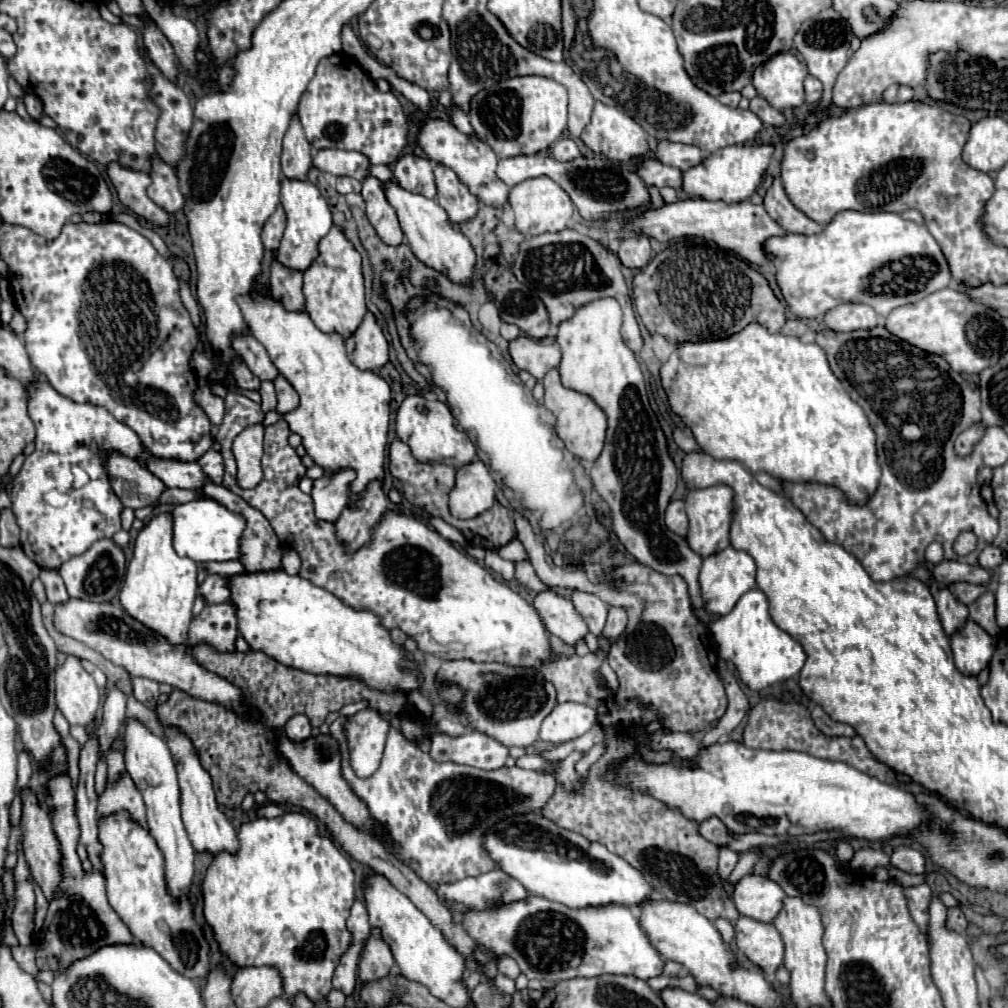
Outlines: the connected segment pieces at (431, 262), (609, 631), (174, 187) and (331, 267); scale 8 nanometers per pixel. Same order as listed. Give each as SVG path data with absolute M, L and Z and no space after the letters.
M396 181L384 183L384 189L386 189L386 197L388 197L390 205L398 213L402 231L404 231L408 243L410 243L412 253L422 263L426 263L428 267L446 275L452 283L470 287L474 267L476 267L476 253L474 253L468 237L456 225L450 223L448 213L434 199L426 199L422 195L414 195L410 191L404 191L402 187L396 185Z
M610 607L608 621L606 621L606 637L610 637L610 639L620 637L626 629L626 623L628 623L626 609L624 607Z
M154 157L152 161L152 173L150 173L152 185L148 189L148 195L154 203L158 203L168 213L180 213L184 209L184 195L178 185L178 177L170 165L166 165L160 157Z
M332 227L330 233L320 241L318 249L320 255L316 257L314 265L304 273L306 311L320 331L338 333L344 339L348 339L356 333L366 315L360 255L344 237L340 227Z

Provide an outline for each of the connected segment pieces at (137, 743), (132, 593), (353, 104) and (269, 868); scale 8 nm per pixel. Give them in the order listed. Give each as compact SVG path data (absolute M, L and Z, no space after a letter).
M128 719L124 727L124 759L126 759L126 769L136 789L144 797L144 803L148 809L150 835L156 839L160 851L164 853L168 889L174 895L188 893L192 875L194 875L194 847L180 819L180 787L176 781L176 769L174 769L170 751L164 739L152 733L142 721Z
M170 511L158 513L150 519L150 523L138 533L134 543L134 555L128 563L124 587L120 591L122 607L138 621L142 621L148 629L162 633L168 637L172 645L184 643L188 625L192 621L192 605L198 589L198 563L180 557L172 547L174 537L174 517Z
M346 53L320 59L314 79L300 97L298 117L314 149L360 151L370 157L372 165L394 165L408 147L410 123L398 97L380 93L368 73Z
M284 813L280 817L274 819L254 819L248 823L242 823L238 829L238 841L240 841L240 849L232 855L228 851L222 851L214 857L214 861L210 863L204 883L202 883L202 895L204 895L204 917L208 921L208 925L214 929L214 935L220 943L220 949L240 967L244 965L272 965L276 967L282 977L284 977L284 993L288 999L292 999L298 991L304 991L308 995L310 1001L320 1001L324 999L332 985L332 973L340 961L340 955L346 951L346 947L350 945L350 933L346 929L346 919L350 913L350 907L354 903L354 871L346 859L346 855L342 853L342 849L334 843L334 839L330 839L328 835L322 835L320 825L314 817L306 815L306 813Z

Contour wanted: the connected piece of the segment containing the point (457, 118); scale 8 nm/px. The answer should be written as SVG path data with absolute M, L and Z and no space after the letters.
M452 107L452 123L456 125L456 129L458 131L462 131L464 135L468 135L468 137L476 137L476 131L474 131L474 127L470 125L470 119L468 119L468 115L464 115L460 109L456 109L456 107Z

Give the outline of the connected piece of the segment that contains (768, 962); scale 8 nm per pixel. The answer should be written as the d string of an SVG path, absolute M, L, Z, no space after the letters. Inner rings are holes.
M740 917L734 927L740 953L752 965L762 967L766 975L774 975L784 959L784 943L776 927L750 917Z

